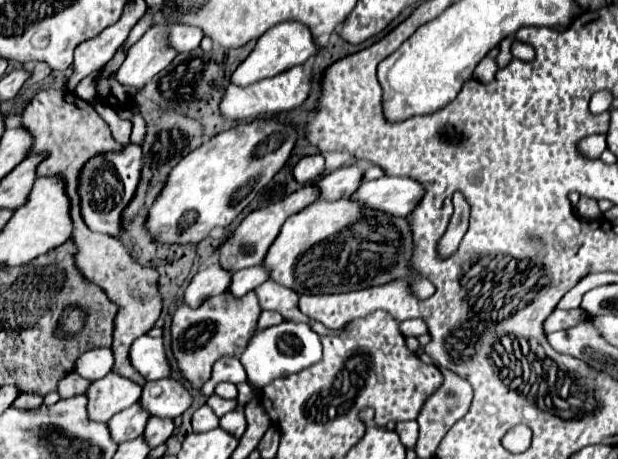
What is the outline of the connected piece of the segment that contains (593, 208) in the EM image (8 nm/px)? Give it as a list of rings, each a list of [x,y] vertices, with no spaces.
[[[581,196],[579,204],[577,204],[577,214],[583,216],[583,218],[589,218],[589,220],[595,220],[595,218],[601,218],[601,210],[597,206],[597,200],[593,198],[587,198],[587,196]]]

